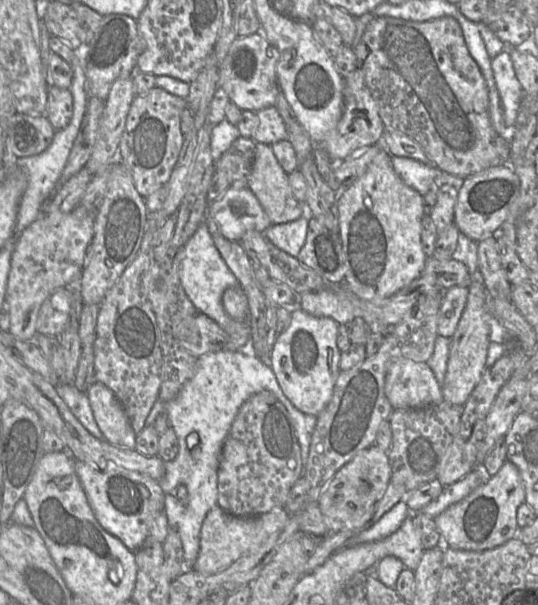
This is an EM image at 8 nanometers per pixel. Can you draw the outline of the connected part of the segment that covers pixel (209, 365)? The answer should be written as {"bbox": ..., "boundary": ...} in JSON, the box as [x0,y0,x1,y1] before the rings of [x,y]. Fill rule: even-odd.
{"bbox":[158,349,317,570],"boundary":[[[248,349],[220,350],[201,355],[197,359],[193,377],[175,399],[164,405],[169,427],[174,430],[178,440],[178,453],[175,459],[165,462],[164,475],[158,483],[165,493],[164,510],[169,528],[178,533],[182,542],[185,570],[193,570],[200,549],[202,523],[218,501],[218,467],[223,443],[242,405],[252,395],[261,391],[270,391],[274,394],[289,413],[300,446],[304,476],[317,417],[298,410],[284,395],[270,364],[253,355]],[[190,433],[196,433],[198,437],[196,445],[192,448],[186,444],[186,438]],[[179,485],[187,488],[187,504],[183,504],[176,497],[176,488]]]}

